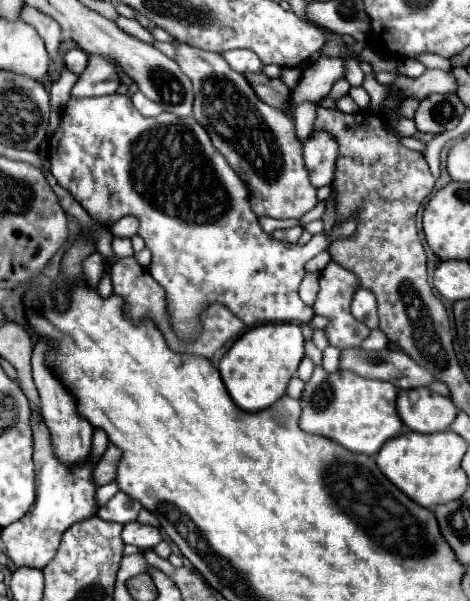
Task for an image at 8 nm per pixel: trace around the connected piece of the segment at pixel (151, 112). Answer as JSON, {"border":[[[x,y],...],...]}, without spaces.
{"border":[[[135,92],[135,94],[131,96],[131,102],[133,102],[133,106],[135,106],[143,116],[159,116],[159,114],[163,112],[163,108],[161,108],[159,104],[151,102],[151,100],[145,98],[141,92]]]}

